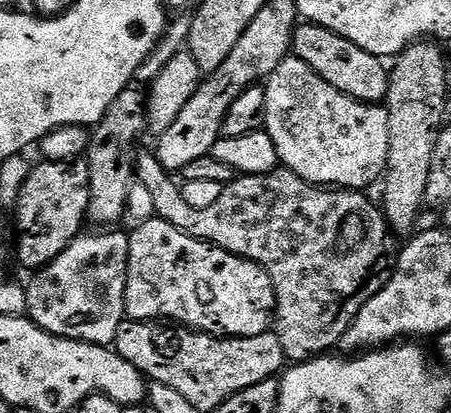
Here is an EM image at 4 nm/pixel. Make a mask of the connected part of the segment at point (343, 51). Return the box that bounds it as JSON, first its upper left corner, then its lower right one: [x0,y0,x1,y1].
[293,23,391,105]

